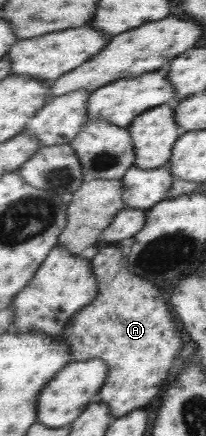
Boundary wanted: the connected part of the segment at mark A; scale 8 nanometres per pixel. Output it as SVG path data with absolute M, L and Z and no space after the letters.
M112 244L100 248L89 260L99 286L97 296L77 310L62 330L71 348L71 360L101 358L105 362L107 378L95 399L109 407L112 419L133 409L145 409L147 402L163 389L163 380L181 348L175 322L167 304L157 296L157 286L127 272L121 264L122 258L121 249Z

